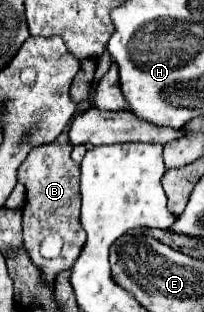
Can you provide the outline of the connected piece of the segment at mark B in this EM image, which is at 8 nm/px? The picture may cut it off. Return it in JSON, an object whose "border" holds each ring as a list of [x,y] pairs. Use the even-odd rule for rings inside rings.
{"border":[[[71,121],[55,141],[31,149],[17,175],[19,183],[27,187],[27,205],[23,207],[25,249],[29,251],[31,261],[43,269],[47,283],[53,283],[55,275],[63,269],[69,269],[85,245],[85,233],[79,223],[79,165],[71,159],[73,145],[67,135],[69,127]],[[41,244],[45,244],[45,252],[52,254],[53,251],[56,256],[43,256]]]}

